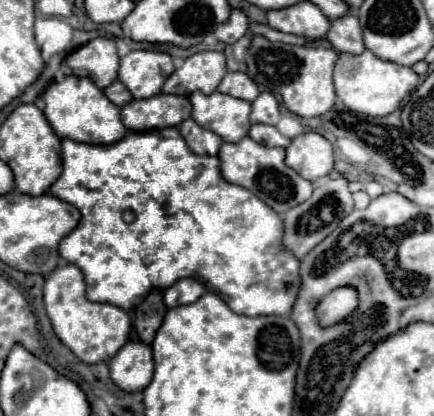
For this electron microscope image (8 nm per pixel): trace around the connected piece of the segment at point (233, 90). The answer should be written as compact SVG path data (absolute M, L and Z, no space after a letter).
M227 72L217 90L235 98L243 98L247 102L253 102L259 94L257 84L245 72Z

